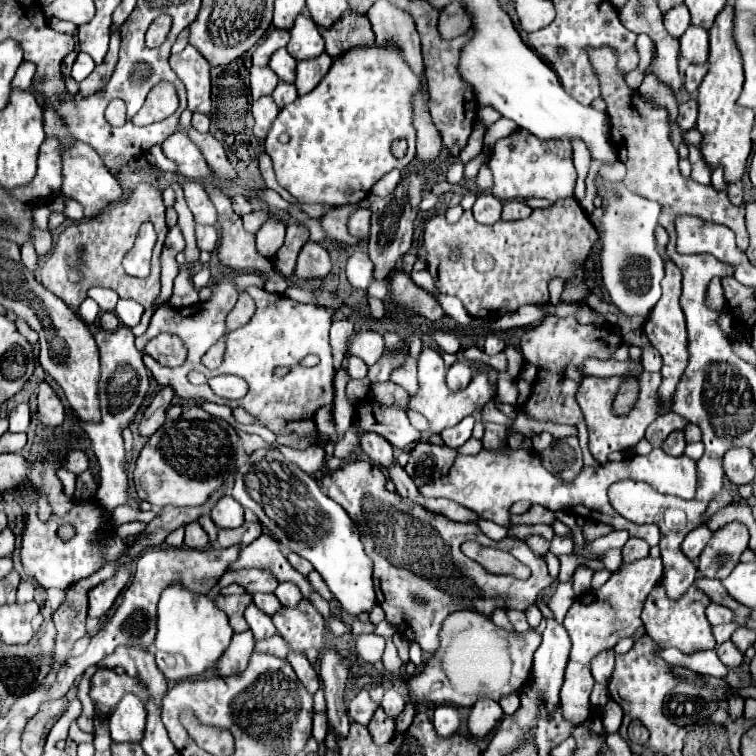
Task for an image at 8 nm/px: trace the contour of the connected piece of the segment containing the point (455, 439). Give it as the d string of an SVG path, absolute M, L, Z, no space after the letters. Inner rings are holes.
M467 416L467 418L463 418L457 426L445 428L445 430L443 430L443 440L445 440L445 444L447 444L449 448L459 448L461 444L465 444L465 442L471 438L473 424L475 424L475 418L473 418L473 416Z

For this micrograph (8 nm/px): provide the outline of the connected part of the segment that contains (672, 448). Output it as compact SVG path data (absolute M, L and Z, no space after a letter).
M675 430L669 434L669 438L665 440L663 444L663 450L671 456L679 456L683 454L683 448L685 448L685 438L683 438L683 430Z

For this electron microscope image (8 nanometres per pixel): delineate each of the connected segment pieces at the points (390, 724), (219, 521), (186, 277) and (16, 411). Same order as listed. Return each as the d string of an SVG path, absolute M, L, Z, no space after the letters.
M381 708L375 710L373 720L367 724L369 734L373 736L375 744L385 744L393 738L393 730L395 730L395 722L391 718L385 716L385 712L381 712Z
M229 494L223 496L211 510L211 518L219 528L239 528L243 524L243 508Z
M181 268L179 276L175 278L173 294L171 294L171 298L169 298L169 304L171 304L173 308L185 308L185 306L193 306L193 304L199 302L197 290L195 290L195 286L191 284L191 274L193 274L191 268Z
M17 404L9 412L9 432L25 432L29 426L29 404Z

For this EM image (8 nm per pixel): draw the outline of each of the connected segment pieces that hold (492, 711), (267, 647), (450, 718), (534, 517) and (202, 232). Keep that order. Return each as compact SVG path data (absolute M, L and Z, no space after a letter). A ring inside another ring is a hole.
M481 698L475 702L475 706L469 710L469 718L467 718L467 730L471 736L475 738L483 738L487 736L505 716L503 708L489 698Z
M275 634L273 638L267 640L259 640L255 644L257 652L265 652L265 654L273 654L277 658L285 658L289 654L289 644L285 644L285 640L281 640L279 634Z
M441 704L435 708L435 714L433 714L433 724L435 724L435 730L439 736L443 738L449 738L451 734L457 732L459 724L461 724L461 714L455 706L451 704Z
M533 506L523 518L513 516L513 524L547 524L547 526L553 526L555 520L557 520L557 512L547 510L543 506Z
M197 224L195 230L197 230L197 246L199 246L201 250L211 252L211 250L217 248L217 240L219 240L219 236L217 236L217 228Z

